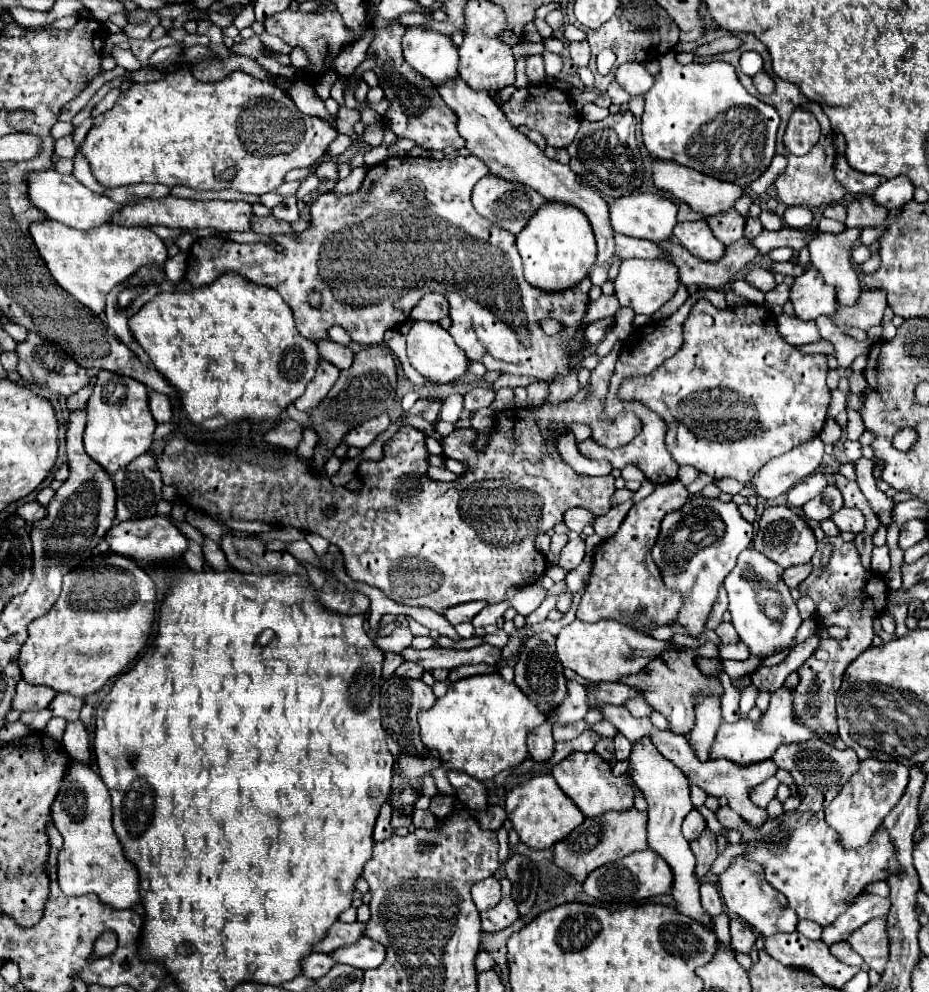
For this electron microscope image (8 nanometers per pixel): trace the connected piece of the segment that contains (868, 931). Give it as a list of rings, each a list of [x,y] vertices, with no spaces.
[[[886,917],[872,919],[858,927],[846,943],[864,959],[864,963],[882,973],[888,961],[888,935],[886,935]]]

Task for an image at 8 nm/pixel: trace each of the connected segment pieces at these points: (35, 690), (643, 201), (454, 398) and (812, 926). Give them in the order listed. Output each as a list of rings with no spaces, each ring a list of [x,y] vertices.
[[[20,681],[16,687],[12,709],[20,711],[20,713],[40,711],[40,709],[46,709],[52,699],[54,699],[54,691],[50,687],[34,687],[26,681]]]
[[[652,193],[618,197],[610,205],[610,221],[612,221],[612,229],[616,233],[636,237],[636,239],[654,241],[654,243],[668,241],[672,237],[672,229],[676,225],[676,213],[678,213],[676,203],[672,203],[670,199],[664,199],[660,195],[652,195]]]
[[[454,393],[448,399],[442,401],[442,411],[440,411],[440,419],[448,421],[448,423],[456,423],[460,419],[460,411],[462,411],[462,395]]]
[[[800,919],[796,931],[808,939],[820,939],[820,935],[822,935],[822,927],[814,921],[808,921],[808,919]]]

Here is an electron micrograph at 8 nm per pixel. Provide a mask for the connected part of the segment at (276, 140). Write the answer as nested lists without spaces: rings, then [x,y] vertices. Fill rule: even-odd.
[[[182,67],[174,73],[168,73],[164,79],[160,81],[150,81],[150,83],[132,83],[128,91],[122,91],[120,93],[120,99],[116,101],[116,105],[106,111],[104,115],[96,117],[92,129],[88,131],[84,143],[82,143],[82,155],[86,157],[86,161],[90,163],[90,169],[92,169],[92,175],[98,179],[98,183],[102,183],[104,187],[120,187],[120,185],[130,185],[130,183],[162,183],[162,185],[168,185],[168,187],[174,187],[174,185],[186,185],[186,187],[192,187],[192,189],[236,189],[236,191],[242,191],[242,193],[252,193],[252,195],[262,195],[262,193],[268,193],[268,191],[274,191],[278,185],[284,183],[284,175],[294,169],[294,167],[310,167],[314,161],[318,161],[326,151],[328,151],[328,145],[338,137],[338,131],[328,123],[328,121],[322,121],[320,117],[310,117],[310,115],[304,115],[302,111],[296,109],[294,101],[274,83],[266,83],[262,79],[256,79],[244,71],[232,71],[228,73],[222,81],[214,81],[214,83],[202,83],[198,81],[190,67]],[[228,167],[236,167],[238,173],[232,181],[220,181],[218,175],[228,169]]]

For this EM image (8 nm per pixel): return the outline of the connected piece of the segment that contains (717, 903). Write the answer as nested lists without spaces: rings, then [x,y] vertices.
[[[702,883],[700,885],[700,899],[702,899],[702,907],[706,909],[706,913],[710,917],[716,917],[724,911],[724,903],[722,903],[722,895],[718,891],[716,883]]]

